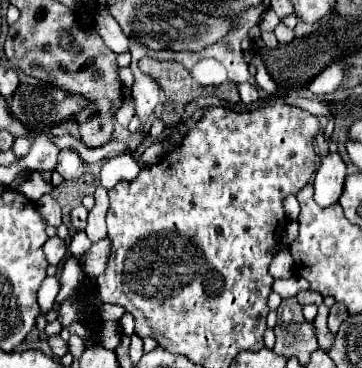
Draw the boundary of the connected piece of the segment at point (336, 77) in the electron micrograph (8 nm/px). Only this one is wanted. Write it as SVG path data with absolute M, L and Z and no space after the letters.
M330 64L328 68L324 68L324 72L320 72L320 76L316 76L316 80L312 80L312 84L308 84L306 88L314 94L330 94L334 90L338 90L338 86L342 84L342 64Z

